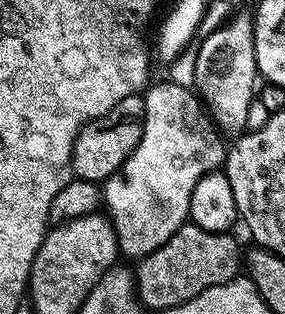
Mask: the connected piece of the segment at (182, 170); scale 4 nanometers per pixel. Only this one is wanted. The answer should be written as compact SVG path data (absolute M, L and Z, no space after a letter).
M169 79L161 85L149 84L143 94L144 130L138 147L126 158L119 171L113 173L102 185L102 209L111 221L121 254L126 258L149 257L158 247L165 245L189 220L190 195L198 179L207 173L215 173L226 160L226 141L208 115L199 96L191 88L179 86Z

